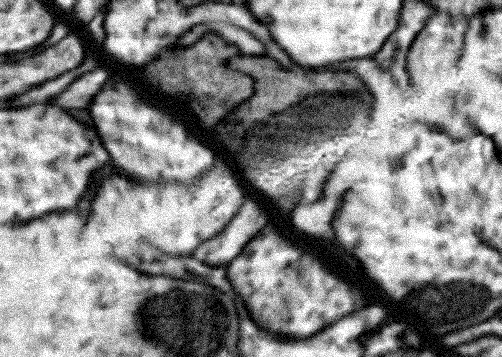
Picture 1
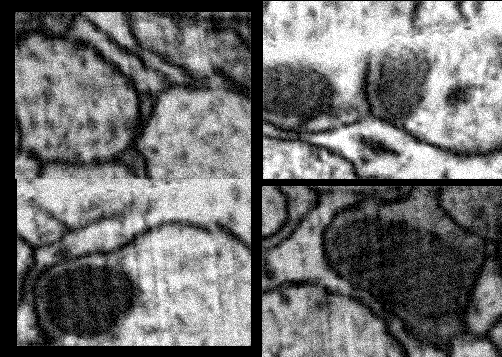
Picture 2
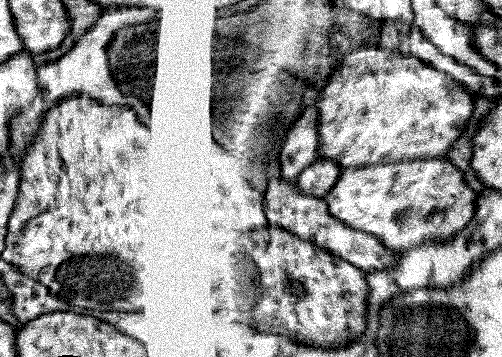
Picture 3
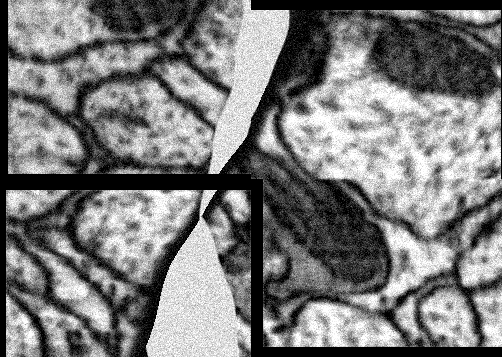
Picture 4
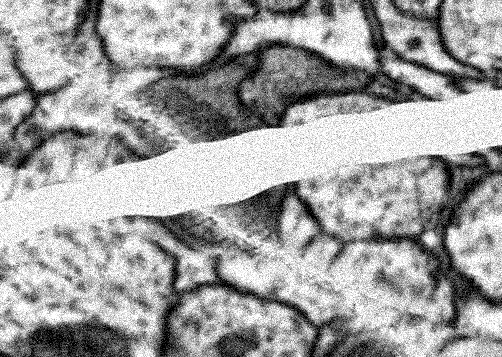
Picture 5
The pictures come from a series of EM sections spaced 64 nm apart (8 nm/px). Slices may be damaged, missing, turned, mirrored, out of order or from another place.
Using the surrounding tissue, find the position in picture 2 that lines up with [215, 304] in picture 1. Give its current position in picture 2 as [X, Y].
[44, 280]

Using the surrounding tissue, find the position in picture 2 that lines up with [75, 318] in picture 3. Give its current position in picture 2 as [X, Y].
[289, 148]

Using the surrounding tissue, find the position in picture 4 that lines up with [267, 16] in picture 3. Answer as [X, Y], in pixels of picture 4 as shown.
[307, 286]

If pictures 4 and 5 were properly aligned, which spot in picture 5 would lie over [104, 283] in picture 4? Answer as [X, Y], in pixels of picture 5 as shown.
[387, 87]

